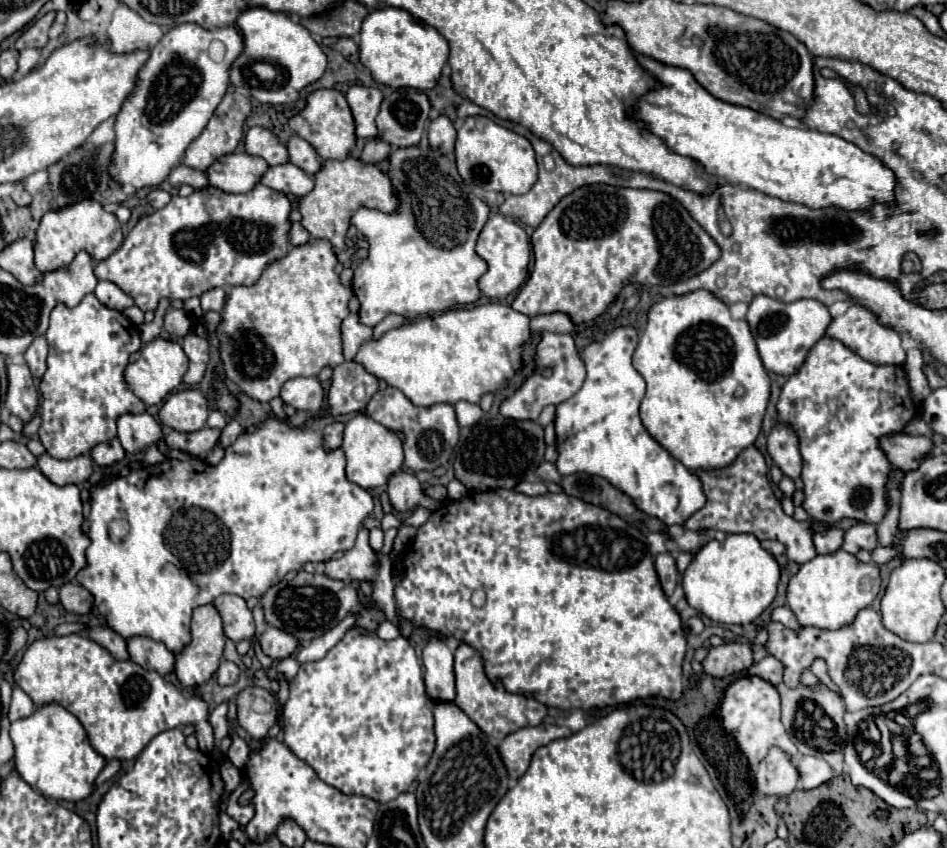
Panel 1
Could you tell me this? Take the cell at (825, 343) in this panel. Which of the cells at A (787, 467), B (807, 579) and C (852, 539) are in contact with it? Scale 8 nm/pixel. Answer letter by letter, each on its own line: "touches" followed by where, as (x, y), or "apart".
A: touches (798, 444)
B: apart
C: touches (867, 522)

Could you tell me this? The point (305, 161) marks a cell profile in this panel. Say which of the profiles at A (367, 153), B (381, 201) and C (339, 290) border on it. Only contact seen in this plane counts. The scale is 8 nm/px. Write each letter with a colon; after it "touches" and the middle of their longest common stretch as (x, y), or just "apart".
A: apart
B: touches (321, 168)
C: apart

